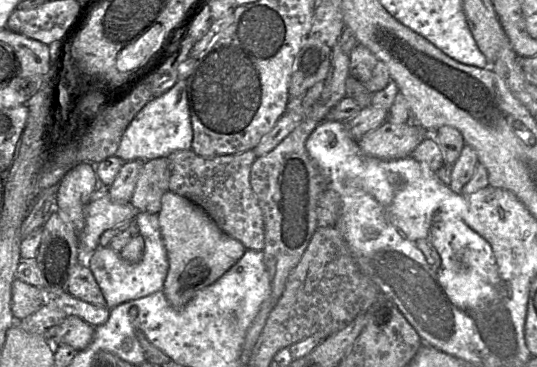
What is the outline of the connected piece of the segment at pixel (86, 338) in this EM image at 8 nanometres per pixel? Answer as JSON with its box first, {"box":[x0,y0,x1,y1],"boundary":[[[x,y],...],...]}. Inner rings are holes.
{"box":[48,316,95,351],"boundary":[[[68,316],[60,325],[53,339],[48,339],[56,348],[67,344],[77,351],[86,349],[93,340],[95,328],[78,316]]]}

